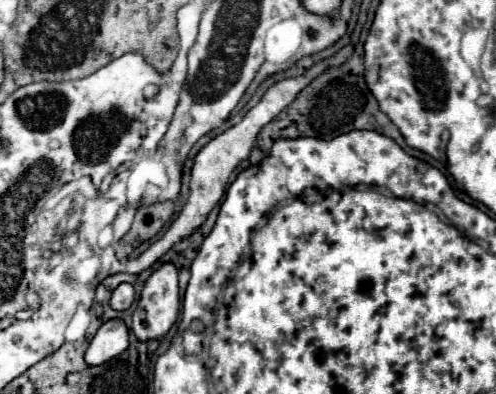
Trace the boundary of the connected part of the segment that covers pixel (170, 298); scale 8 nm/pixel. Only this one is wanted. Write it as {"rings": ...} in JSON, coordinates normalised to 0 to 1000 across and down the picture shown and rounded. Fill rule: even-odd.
{"rings":[[[329,668],[304,693],[284,739],[276,784],[268,789],[268,845],[284,865],[329,855],[361,799],[357,683]]]}

